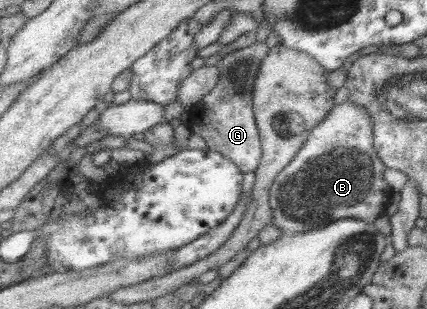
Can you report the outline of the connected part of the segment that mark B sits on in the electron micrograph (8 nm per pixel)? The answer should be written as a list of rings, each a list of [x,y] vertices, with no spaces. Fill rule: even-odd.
[[[347,100],[311,132],[296,159],[272,184],[274,224],[281,231],[305,233],[345,218],[373,223],[377,214],[386,213],[391,190],[383,182],[383,164],[371,148],[371,128],[368,113]]]

